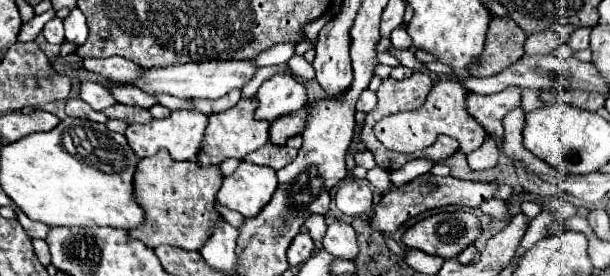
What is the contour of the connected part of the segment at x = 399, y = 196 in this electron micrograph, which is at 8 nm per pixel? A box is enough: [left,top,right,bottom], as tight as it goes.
[371,172,501,234]

